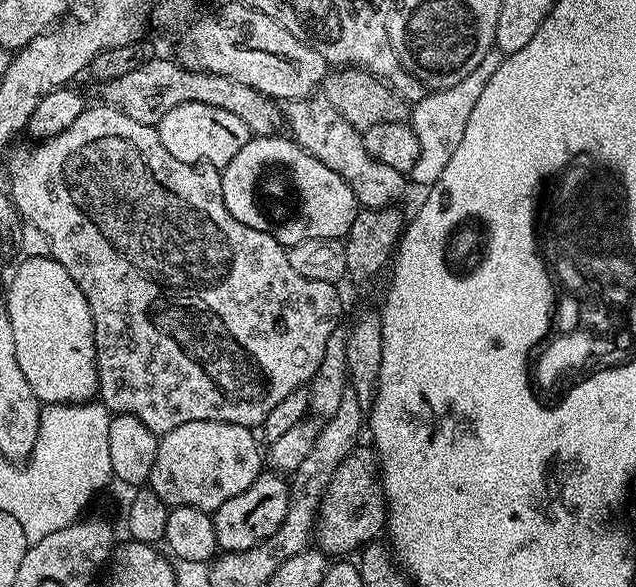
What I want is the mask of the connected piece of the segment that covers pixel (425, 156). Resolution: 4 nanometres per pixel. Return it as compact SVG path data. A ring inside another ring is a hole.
M492 48L485 54L484 59L469 75L456 79L454 82L429 92L421 101L414 103L409 118L410 125L418 138L419 154L417 164L411 169L412 183L429 188L441 176L445 165L452 159L453 152L461 142L465 128L468 126L470 113L477 104L478 97L485 92L490 77L500 67L503 55L499 50Z

